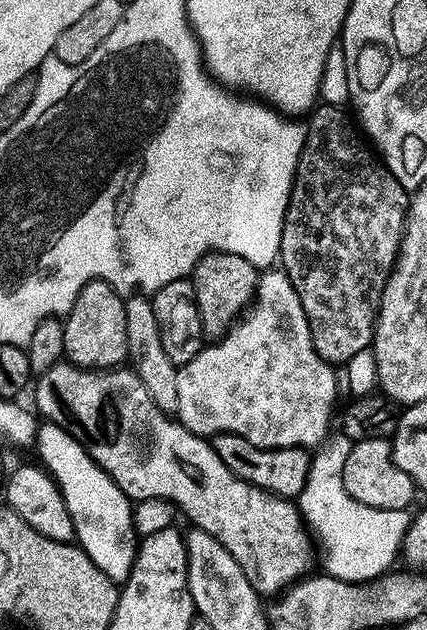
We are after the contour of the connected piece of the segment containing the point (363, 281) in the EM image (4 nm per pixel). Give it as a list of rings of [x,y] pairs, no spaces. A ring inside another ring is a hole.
[[[320,103],[307,118],[308,129],[306,125],[304,146],[300,148],[292,194],[288,197],[278,258],[294,291],[298,291],[314,351],[333,367],[343,366],[371,346],[380,292],[397,264],[406,218],[410,213],[410,197],[404,185],[398,183],[396,176],[367,144],[360,145],[361,134],[353,118],[343,112],[343,108]]]

